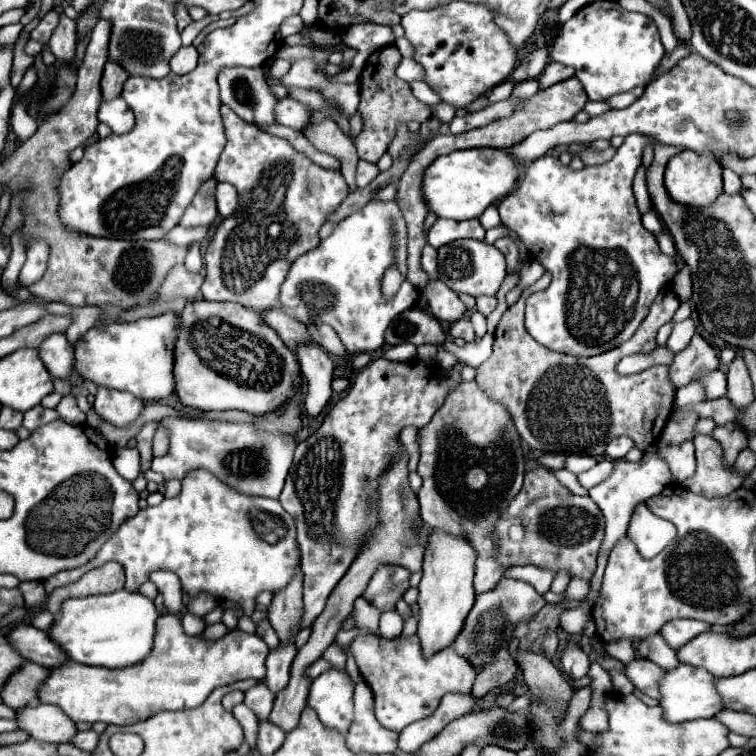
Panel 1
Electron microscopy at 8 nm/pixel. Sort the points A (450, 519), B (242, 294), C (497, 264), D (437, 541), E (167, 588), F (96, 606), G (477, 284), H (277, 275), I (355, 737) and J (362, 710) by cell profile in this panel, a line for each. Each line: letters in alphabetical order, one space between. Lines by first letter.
A
B H
C G
D
E
F
I J

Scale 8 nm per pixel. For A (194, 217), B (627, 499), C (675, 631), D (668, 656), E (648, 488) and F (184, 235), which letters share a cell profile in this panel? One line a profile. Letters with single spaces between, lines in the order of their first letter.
A
B E
C
D
F

